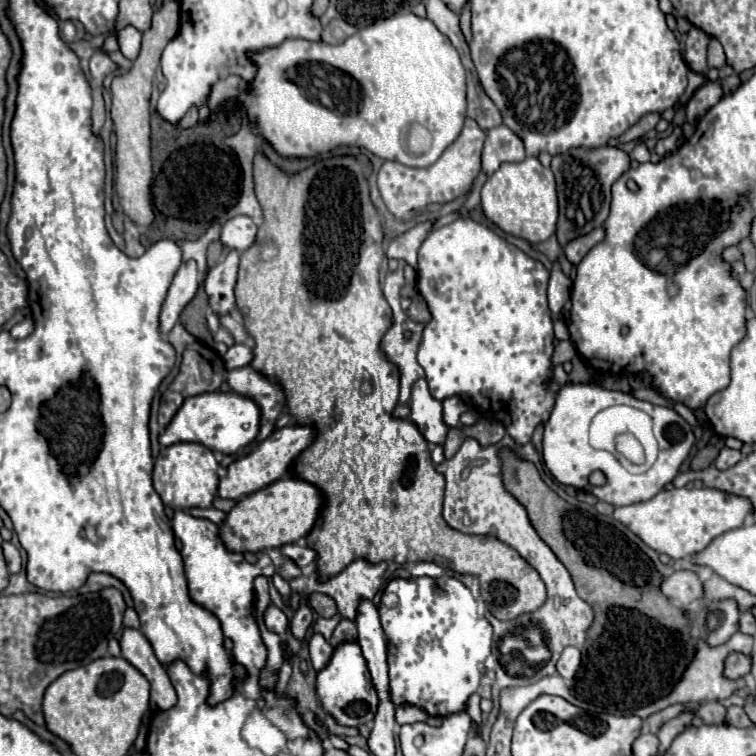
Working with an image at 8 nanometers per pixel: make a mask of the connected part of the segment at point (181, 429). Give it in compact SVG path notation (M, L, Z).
M212 391L188 397L178 409L176 417L160 435L160 445L174 445L180 441L200 443L212 451L234 455L238 449L256 441L260 433L260 407L254 399L234 391Z

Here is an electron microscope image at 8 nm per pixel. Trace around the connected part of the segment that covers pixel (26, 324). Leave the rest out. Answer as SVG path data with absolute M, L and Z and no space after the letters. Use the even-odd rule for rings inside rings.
M26 317L18 325L14 325L10 329L10 333L12 333L12 337L28 337L32 333L32 329L34 329L34 321L32 321L32 317Z

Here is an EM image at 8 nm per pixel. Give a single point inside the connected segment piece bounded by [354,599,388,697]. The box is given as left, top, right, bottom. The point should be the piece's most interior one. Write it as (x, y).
(370, 634)

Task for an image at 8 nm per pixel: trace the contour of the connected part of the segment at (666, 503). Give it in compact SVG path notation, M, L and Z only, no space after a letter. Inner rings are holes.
M682 487L682 489L660 491L650 501L616 507L612 517L624 523L654 551L666 553L672 559L684 559L706 549L712 543L712 539L716 539L718 535L742 527L746 517L750 517L752 513L754 507L746 497L726 493L720 489L710 489L710 487L702 487L702 489Z

